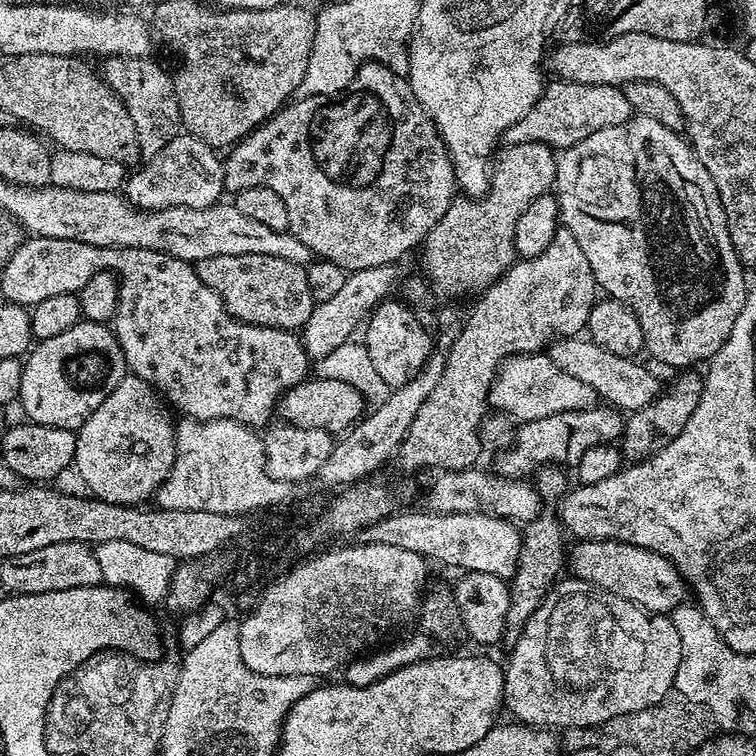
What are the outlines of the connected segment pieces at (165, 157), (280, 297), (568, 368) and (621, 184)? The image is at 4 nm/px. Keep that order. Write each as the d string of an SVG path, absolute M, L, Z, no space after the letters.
M187 134L175 136L158 150L158 154L141 163L133 172L136 173L127 177L123 195L129 204L149 212L156 212L159 208L209 208L226 192L224 166L217 149Z
M222 254L195 261L198 278L220 295L224 309L243 324L263 328L303 329L314 301L305 265L295 264L274 254Z
M590 338L557 339L551 345L550 355L563 372L574 374L574 378L589 384L605 405L617 410L645 407L662 392L659 378L650 369L643 368L639 359L610 354L610 350L598 346Z
M633 115L618 126L606 126L606 130L594 130L582 142L563 149L556 157L555 197L560 204L560 218L563 227L574 234L578 246L582 246L582 254L586 254L586 262L590 262L590 270L594 274L599 291L613 300L620 300L638 318L638 326L642 326L642 338L647 355L661 360L677 370L688 370L694 365L703 365L712 359L712 355L726 342L730 329L742 310L742 302L746 298L750 284L744 281L746 269L741 264L738 254L734 254L734 246L730 242L730 230L726 226L726 214L722 202L718 198L718 190L714 186L714 178L702 166L702 162L692 151L689 141L680 137L675 128L662 126L662 122L654 122L649 116Z

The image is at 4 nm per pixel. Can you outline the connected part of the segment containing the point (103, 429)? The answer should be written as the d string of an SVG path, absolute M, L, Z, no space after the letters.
M128 374L79 428L74 468L80 471L95 499L105 500L107 504L140 506L147 496L155 497L176 457L176 430L163 407L152 385Z

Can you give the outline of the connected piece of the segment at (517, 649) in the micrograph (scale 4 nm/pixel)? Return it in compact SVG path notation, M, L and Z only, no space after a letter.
M557 579L549 587L541 604L534 610L533 616L529 618L524 628L515 637L517 640L516 645L512 648L512 657L509 658L508 664L506 663L504 668L504 704L506 708L509 708L513 712L511 715L523 724L559 726L561 729L568 727L593 729L595 726L604 725L606 721L616 715L626 715L630 712L653 708L674 688L678 666L682 658L682 638L678 638L678 630L672 624L671 619L664 614L649 614L634 602L616 597L614 593L604 592L603 589L593 587L592 584L584 580L564 579Z

